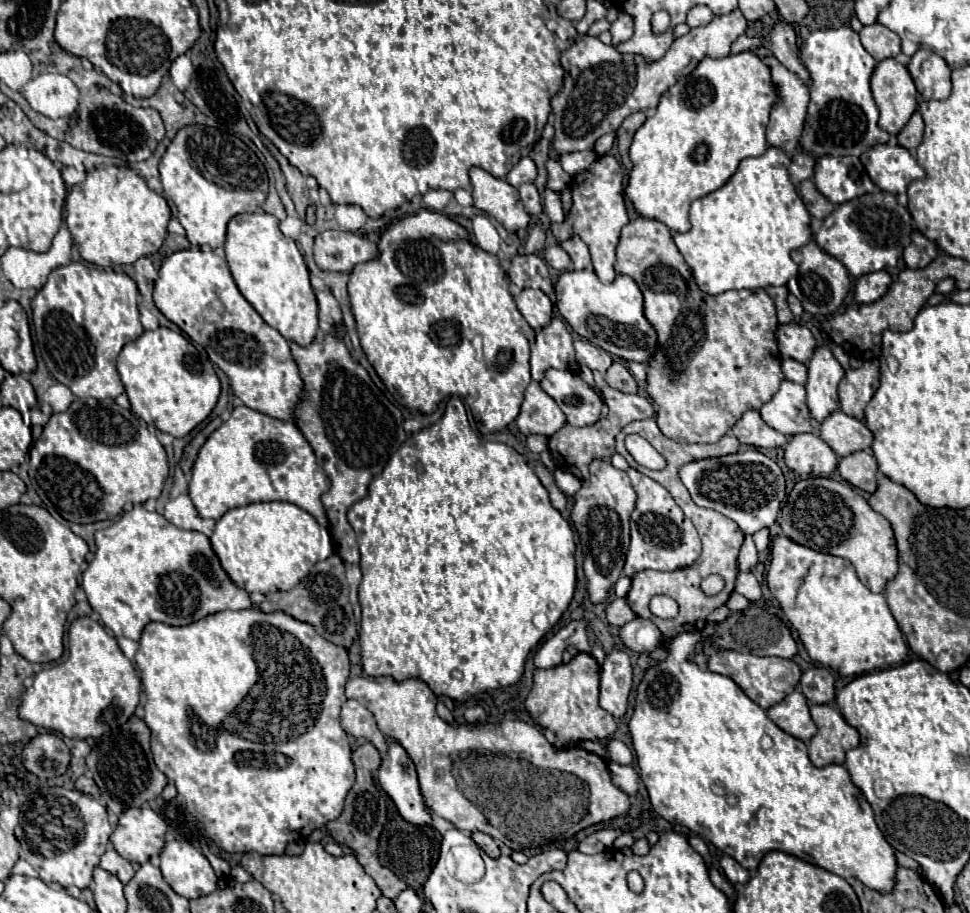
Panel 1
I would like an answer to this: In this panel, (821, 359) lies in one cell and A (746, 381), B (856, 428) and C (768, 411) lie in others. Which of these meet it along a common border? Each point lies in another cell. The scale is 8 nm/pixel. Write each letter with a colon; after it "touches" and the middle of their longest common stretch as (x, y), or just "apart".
A: apart
B: touches (826, 416)
C: touches (808, 406)

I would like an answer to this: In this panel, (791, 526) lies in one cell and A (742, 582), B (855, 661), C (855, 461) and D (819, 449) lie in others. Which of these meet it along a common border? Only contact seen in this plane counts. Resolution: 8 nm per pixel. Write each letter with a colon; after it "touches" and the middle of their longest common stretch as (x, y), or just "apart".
A: apart
B: touches (837, 556)
C: touches (851, 485)
D: touches (813, 476)

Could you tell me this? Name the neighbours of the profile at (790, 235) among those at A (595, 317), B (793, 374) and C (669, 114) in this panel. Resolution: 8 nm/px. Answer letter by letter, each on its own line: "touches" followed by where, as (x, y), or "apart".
A: apart
B: apart
C: touches (715, 190)

